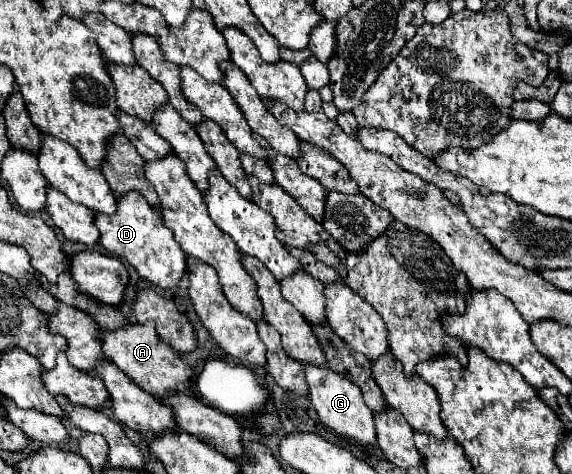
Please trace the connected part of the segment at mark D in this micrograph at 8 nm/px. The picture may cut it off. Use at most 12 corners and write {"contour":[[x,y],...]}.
{"contour":[[147,199],[97,213],[101,245],[141,279],[173,289],[187,257]]}

